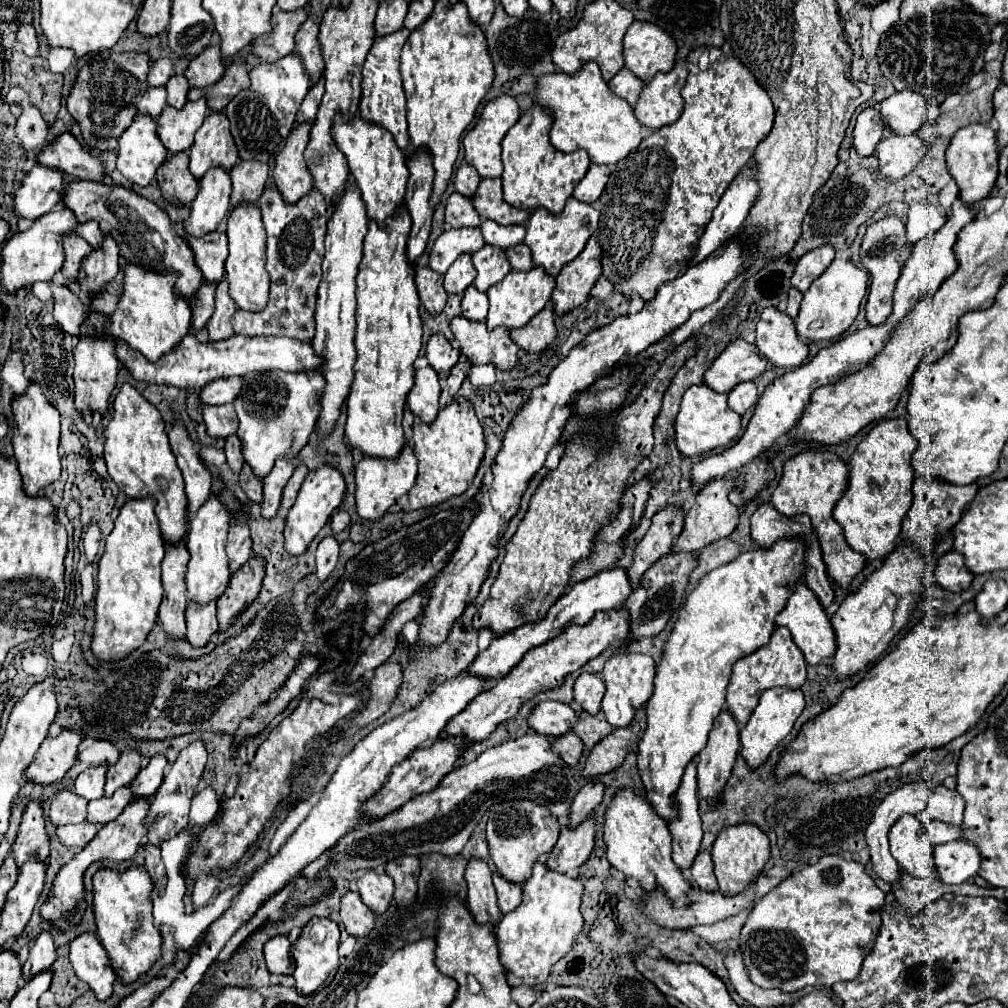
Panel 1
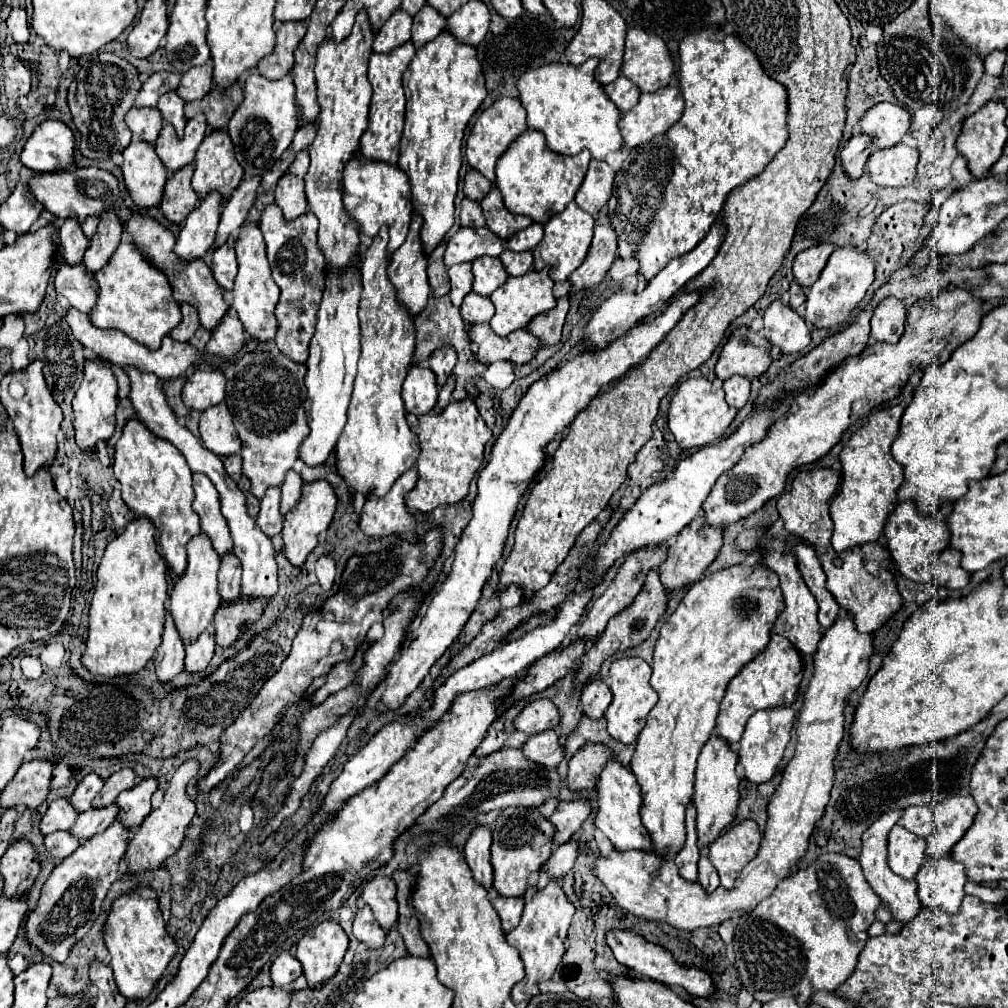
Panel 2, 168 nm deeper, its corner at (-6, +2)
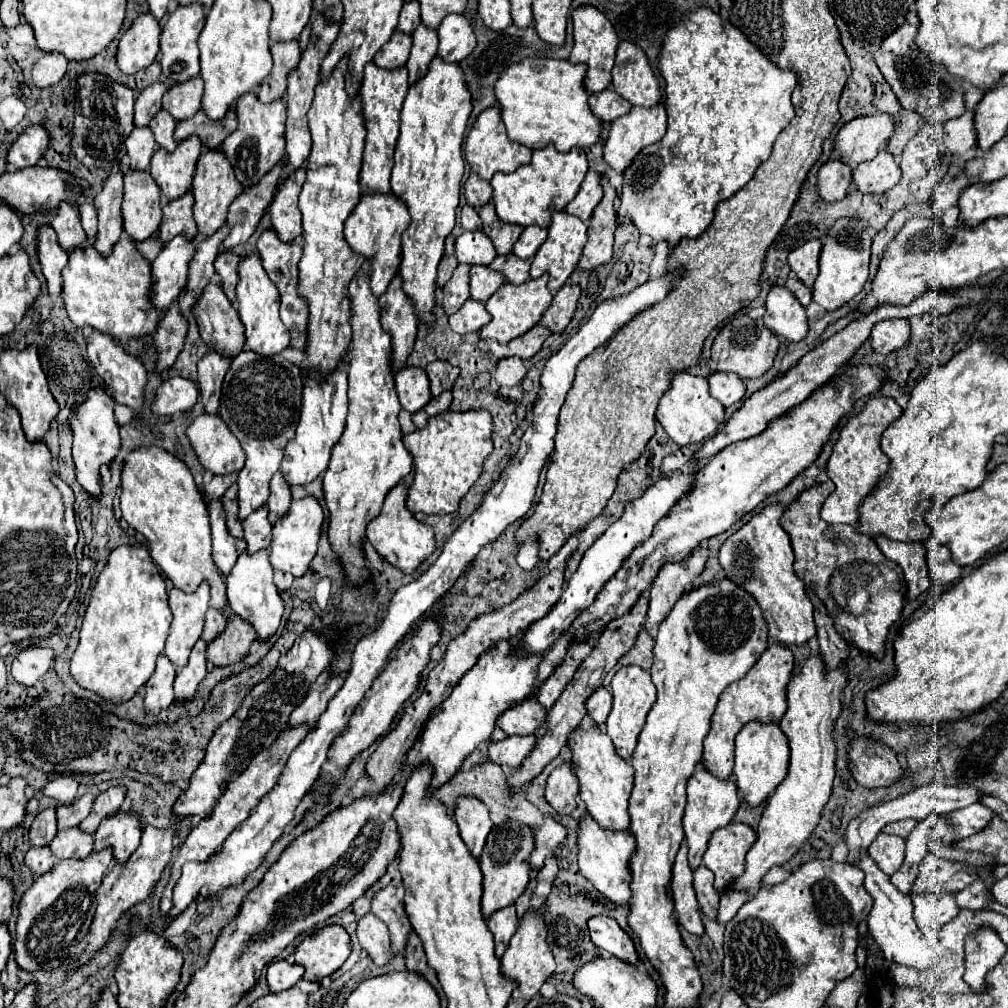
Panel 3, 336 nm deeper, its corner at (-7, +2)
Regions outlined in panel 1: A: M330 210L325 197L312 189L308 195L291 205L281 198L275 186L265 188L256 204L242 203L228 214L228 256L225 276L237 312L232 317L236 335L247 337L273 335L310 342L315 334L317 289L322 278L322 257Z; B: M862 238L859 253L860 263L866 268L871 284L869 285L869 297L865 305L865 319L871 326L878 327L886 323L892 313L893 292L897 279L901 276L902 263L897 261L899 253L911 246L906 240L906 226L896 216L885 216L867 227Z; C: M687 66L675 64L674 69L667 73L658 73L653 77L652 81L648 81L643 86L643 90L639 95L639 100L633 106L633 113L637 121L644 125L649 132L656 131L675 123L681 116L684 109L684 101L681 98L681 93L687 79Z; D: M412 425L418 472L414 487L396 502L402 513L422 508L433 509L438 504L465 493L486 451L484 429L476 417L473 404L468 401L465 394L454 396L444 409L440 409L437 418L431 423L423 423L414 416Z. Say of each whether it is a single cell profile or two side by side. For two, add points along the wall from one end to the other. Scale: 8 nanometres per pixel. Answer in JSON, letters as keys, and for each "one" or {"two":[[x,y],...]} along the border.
{"A":{"two":[[256,204],[265,231],[269,293],[262,309],[238,309]]},"B":"one","C":"one","D":"one"}

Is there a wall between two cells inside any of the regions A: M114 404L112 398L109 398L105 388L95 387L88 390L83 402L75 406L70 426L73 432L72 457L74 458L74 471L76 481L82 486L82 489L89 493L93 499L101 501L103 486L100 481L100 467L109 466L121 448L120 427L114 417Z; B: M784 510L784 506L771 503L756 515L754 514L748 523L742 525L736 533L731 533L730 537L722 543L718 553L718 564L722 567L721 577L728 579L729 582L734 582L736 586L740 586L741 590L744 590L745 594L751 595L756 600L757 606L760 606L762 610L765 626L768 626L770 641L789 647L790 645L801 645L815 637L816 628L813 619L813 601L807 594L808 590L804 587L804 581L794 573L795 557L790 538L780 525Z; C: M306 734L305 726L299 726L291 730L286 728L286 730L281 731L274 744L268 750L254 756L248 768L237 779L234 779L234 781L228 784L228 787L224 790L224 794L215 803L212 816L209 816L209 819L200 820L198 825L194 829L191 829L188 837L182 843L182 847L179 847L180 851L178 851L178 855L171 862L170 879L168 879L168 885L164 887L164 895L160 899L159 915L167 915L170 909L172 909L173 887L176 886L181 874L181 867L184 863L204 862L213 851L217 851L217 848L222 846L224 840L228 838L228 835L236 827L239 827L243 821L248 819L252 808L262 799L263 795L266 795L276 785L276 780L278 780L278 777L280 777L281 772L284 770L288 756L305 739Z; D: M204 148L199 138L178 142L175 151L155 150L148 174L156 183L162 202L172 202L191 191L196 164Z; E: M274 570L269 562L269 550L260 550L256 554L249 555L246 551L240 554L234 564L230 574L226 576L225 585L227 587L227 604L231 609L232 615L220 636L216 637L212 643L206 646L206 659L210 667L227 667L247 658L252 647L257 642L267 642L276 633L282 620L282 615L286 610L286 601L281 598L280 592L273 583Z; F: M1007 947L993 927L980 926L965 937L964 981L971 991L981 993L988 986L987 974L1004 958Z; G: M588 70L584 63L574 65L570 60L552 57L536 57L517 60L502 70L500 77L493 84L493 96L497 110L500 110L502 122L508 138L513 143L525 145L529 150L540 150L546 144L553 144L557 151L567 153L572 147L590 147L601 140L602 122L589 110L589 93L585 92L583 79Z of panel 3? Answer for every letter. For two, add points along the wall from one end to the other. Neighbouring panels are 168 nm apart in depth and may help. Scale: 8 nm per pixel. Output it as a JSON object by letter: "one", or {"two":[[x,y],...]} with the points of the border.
{"A":"one","B":"one","C":"one","D":"one","E":{"two":[[232,614],[237,614],[252,627],[257,641]]},"F":"one","G":"one"}

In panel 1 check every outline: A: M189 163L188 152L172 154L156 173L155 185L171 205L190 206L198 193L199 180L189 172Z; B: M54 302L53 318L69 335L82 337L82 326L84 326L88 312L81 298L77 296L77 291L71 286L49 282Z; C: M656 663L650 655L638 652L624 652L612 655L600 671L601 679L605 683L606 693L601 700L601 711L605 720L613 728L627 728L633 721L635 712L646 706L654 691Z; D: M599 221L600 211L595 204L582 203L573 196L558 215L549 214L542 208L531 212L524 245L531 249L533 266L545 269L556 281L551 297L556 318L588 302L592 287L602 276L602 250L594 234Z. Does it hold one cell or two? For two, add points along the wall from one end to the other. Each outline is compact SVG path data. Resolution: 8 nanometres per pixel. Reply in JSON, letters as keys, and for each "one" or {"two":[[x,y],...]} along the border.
{"A":"one","B":"one","C":"one","D":{"two":[[594,234],[586,241],[584,249],[554,278]]}}

